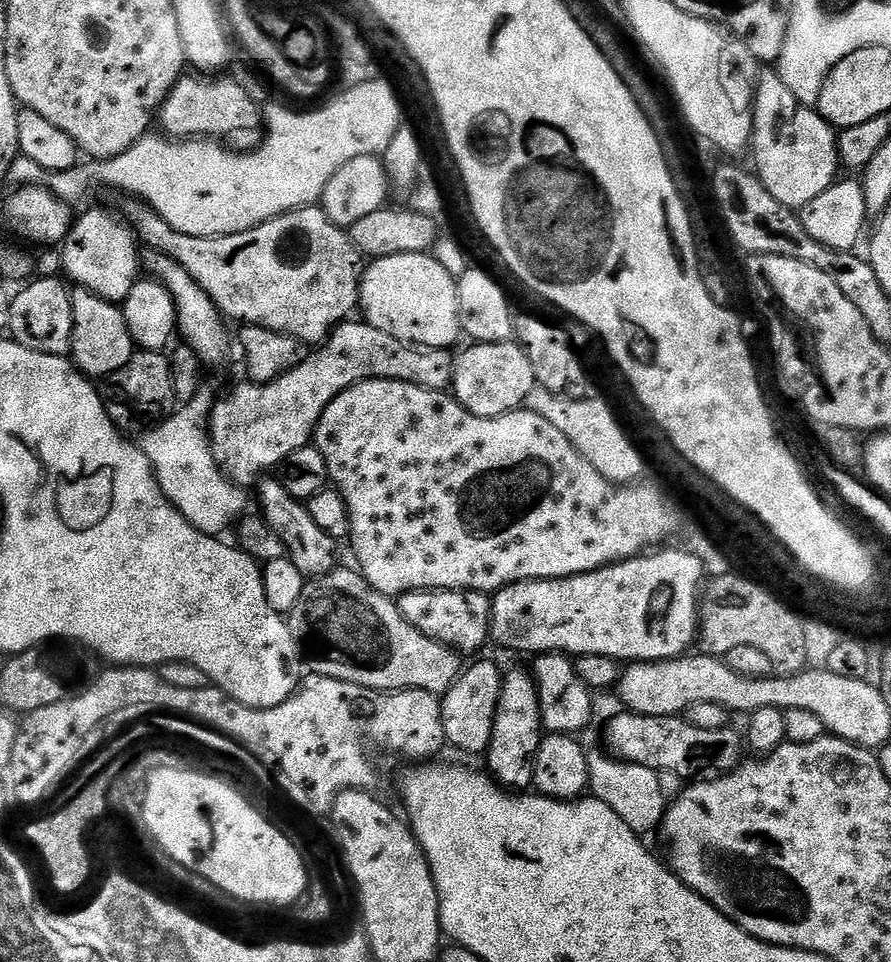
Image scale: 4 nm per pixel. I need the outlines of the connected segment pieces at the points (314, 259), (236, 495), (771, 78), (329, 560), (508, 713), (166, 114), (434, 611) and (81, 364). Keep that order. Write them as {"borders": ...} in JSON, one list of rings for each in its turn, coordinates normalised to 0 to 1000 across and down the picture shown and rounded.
{"borders":[[[[145,207],[143,232],[148,234],[154,251],[163,259],[189,266],[238,311],[248,328],[257,334],[270,333],[270,338],[294,339],[299,343],[328,349],[341,360],[358,360],[379,338],[387,336],[404,314],[404,291],[409,288],[410,267],[397,256],[387,238],[370,231],[363,215],[332,216],[281,239],[253,245],[214,245],[195,239],[181,225],[156,207]]],[[[221,410],[195,428],[160,450],[162,458],[156,458],[155,465],[171,485],[182,514],[205,534],[209,543],[232,557],[246,558],[250,549],[259,550],[270,540],[274,526],[281,522],[279,512],[277,516],[274,512],[277,510],[256,498],[242,483],[233,451],[236,416],[229,410]]],[[[857,73],[848,84],[848,109],[844,112],[844,149],[842,158],[848,161],[846,179],[860,198],[880,215],[901,218],[918,202],[938,190],[944,178],[938,155],[939,138],[917,116],[898,108],[874,75]]],[[[296,497],[286,504],[285,520],[292,523],[292,529],[290,529],[291,535],[303,547],[303,551],[308,551],[308,555],[312,555],[312,559],[316,559],[319,564],[319,572],[322,581],[330,584],[330,588],[334,588],[334,593],[343,601],[366,600],[379,590],[379,584],[382,574],[379,571],[379,563],[370,555],[366,555],[366,551],[358,549],[352,543],[352,538],[348,538],[346,533],[345,523],[340,520],[331,520],[320,507],[308,497]]],[[[579,694],[576,699],[565,700],[566,708],[561,714],[559,726],[559,738],[554,742],[554,759],[550,763],[550,775],[545,783],[548,789],[547,801],[551,810],[570,821],[593,821],[598,818],[597,806],[599,805],[599,792],[602,781],[608,768],[608,754],[606,751],[606,731],[602,721],[602,711],[594,698]]],[[[211,77],[193,90],[177,117],[177,129],[193,143],[251,143],[259,137],[283,137],[294,129],[294,112],[283,105],[283,100],[265,83],[255,83],[255,78]]],[[[465,613],[448,621],[447,631],[451,642],[456,642],[456,647],[460,647],[460,651],[465,651],[465,655],[478,659],[478,663],[483,663],[487,667],[499,669],[502,674],[508,674],[513,680],[534,678],[543,668],[545,670],[549,668],[552,656],[552,626],[544,616],[515,615],[514,613],[498,613],[496,615]]],[[[86,298],[81,306],[81,321],[83,347],[80,377],[100,393],[116,393],[137,385],[137,380],[141,380],[150,369],[148,348],[141,339],[138,319],[110,310],[110,306],[98,304],[95,299]]]]}

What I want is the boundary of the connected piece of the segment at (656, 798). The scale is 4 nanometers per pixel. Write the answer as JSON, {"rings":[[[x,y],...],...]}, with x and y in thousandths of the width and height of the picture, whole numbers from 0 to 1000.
{"rings":[[[677,781],[660,782],[659,807],[661,824],[687,842],[717,869],[725,869],[730,863],[744,856],[750,834],[740,820],[738,804],[732,798],[716,796],[714,793],[691,791]]]}

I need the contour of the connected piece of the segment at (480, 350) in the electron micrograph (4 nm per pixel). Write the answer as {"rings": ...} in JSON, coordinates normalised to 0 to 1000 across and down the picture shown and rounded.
{"rings":[[[565,353],[553,358],[524,359],[511,367],[507,376],[505,398],[506,411],[527,430],[541,435],[554,435],[569,428],[578,428],[589,423],[597,403],[603,402],[599,385],[595,381],[595,372],[575,353]]]}

